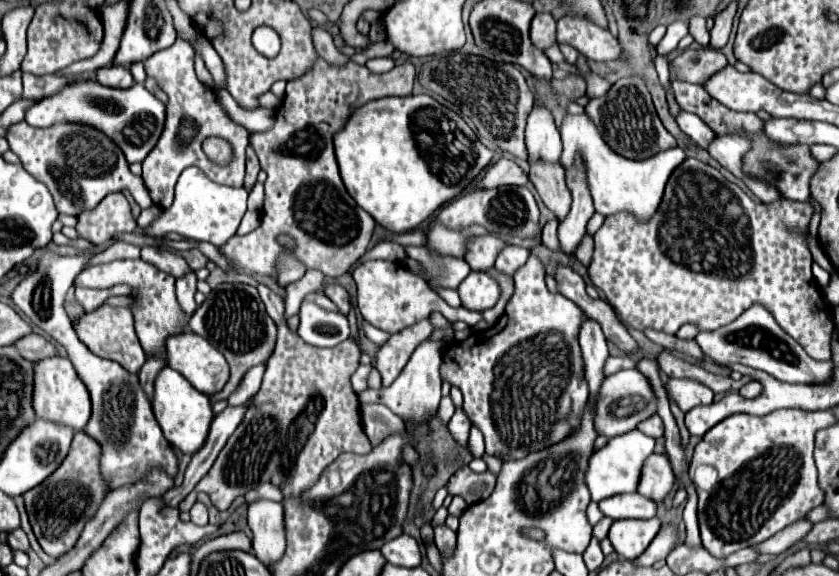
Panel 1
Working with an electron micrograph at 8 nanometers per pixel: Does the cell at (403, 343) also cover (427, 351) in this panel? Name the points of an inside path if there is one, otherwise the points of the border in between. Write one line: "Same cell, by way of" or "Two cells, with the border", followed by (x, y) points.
Two cells, with the border (382, 387), (390, 386), (398, 378), (404, 366), (408, 363), (410, 356), (412, 356), (413, 351), (418, 347), (418, 344), (429, 338)

